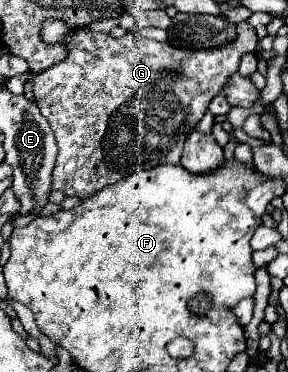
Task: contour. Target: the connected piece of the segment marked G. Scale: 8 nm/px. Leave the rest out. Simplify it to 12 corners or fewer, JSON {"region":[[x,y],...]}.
{"region":[[44,23],[32,79],[80,199],[180,163],[258,41],[218,51]]}

